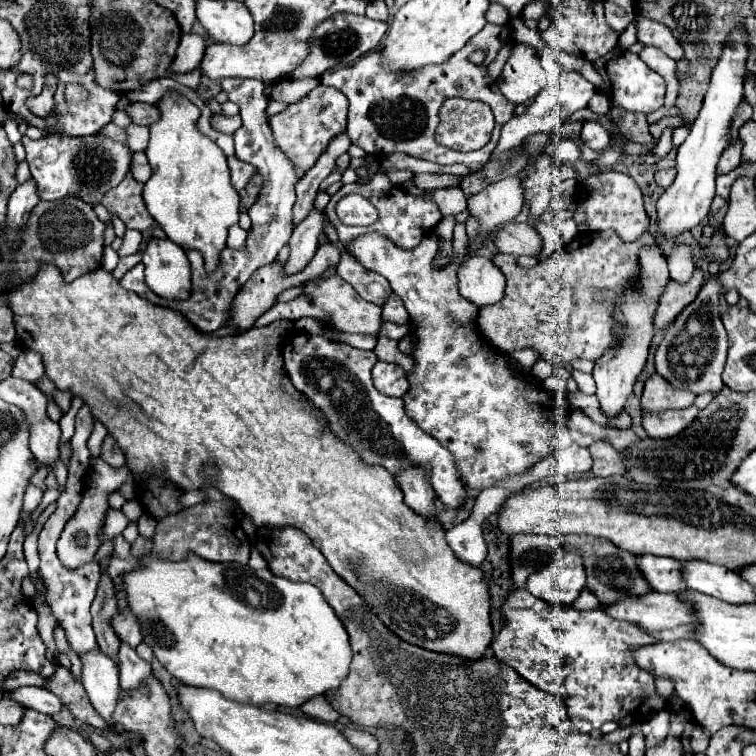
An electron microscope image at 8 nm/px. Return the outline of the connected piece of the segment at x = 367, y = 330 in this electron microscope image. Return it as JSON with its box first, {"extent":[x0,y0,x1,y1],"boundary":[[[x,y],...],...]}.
{"extent":[255,276,383,338],"boundary":[[[331,276],[331,278],[325,278],[325,280],[309,280],[299,298],[285,302],[285,304],[275,304],[271,310],[267,310],[263,316],[257,318],[255,326],[265,326],[269,322],[275,322],[277,318],[299,320],[303,316],[323,318],[323,320],[329,320],[341,332],[367,334],[367,336],[373,336],[373,338],[379,338],[379,332],[381,332],[381,326],[383,326],[381,308],[361,300],[361,296],[357,296],[357,292],[353,292],[353,286],[347,284],[345,280],[341,280],[341,276]]]}

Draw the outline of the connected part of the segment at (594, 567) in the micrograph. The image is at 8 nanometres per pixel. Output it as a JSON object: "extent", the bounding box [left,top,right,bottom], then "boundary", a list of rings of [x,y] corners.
{"extent":[573,536,653,606],"boundary":[[[573,536],[573,548],[577,548],[581,552],[585,568],[587,568],[587,586],[601,600],[603,606],[611,606],[611,604],[619,602],[621,598],[627,598],[629,594],[645,596],[645,594],[653,592],[649,582],[643,580],[643,574],[637,568],[635,556],[631,552],[619,550],[613,542],[609,542],[605,538],[593,538],[593,536],[585,536],[585,538]]]}

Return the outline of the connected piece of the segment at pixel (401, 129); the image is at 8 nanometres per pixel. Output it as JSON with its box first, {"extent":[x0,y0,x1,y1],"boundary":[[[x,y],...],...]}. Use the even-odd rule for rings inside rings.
{"extent":[321,24,515,168],"boundary":[[[487,24],[473,40],[469,40],[455,56],[451,56],[445,64],[437,66],[425,66],[411,74],[399,76],[393,72],[387,72],[381,68],[381,50],[369,52],[363,58],[359,58],[353,66],[347,68],[335,68],[333,72],[325,72],[321,76],[321,82],[325,86],[333,86],[341,90],[349,98],[349,124],[347,124],[347,136],[351,144],[363,148],[367,154],[371,150],[381,150],[383,154],[391,154],[391,148],[403,148],[403,152],[409,152],[413,158],[437,162],[437,164],[455,164],[455,162],[481,162],[481,168],[489,162],[493,148],[499,140],[501,126],[513,116],[515,104],[511,104],[499,90],[497,82],[489,80],[487,66],[495,60],[499,48],[509,42],[511,32],[507,26],[495,26]],[[483,48],[487,52],[487,58],[481,66],[475,66],[467,60],[467,56],[473,50]],[[445,98],[477,98],[481,102],[487,102],[495,114],[495,130],[491,136],[491,142],[483,146],[481,150],[473,152],[455,152],[439,146],[433,140],[435,128],[439,124],[439,108]]]}

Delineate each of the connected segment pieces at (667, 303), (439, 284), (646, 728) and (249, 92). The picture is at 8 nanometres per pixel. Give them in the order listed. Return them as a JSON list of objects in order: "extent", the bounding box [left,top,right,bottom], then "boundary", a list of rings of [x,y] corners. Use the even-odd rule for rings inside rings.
[{"extent":[655,270,705,328],"boundary":[[[695,270],[693,278],[687,284],[677,284],[675,280],[671,280],[665,288],[665,294],[661,296],[661,304],[657,308],[655,314],[655,328],[667,328],[675,316],[695,300],[695,296],[699,294],[701,288],[701,280],[703,280],[705,272],[703,270]]]},{"extent":[349,223,569,490],"boundary":[[[456,223],[452,245],[454,259],[443,270],[435,270],[431,264],[437,254],[437,248],[439,248],[439,238],[435,234],[427,234],[417,248],[403,250],[403,248],[395,246],[387,236],[371,232],[371,234],[363,234],[359,238],[351,240],[349,252],[355,256],[355,260],[361,266],[365,266],[367,270],[377,272],[389,280],[393,292],[403,300],[405,308],[409,310],[411,322],[417,324],[415,332],[419,336],[419,342],[413,352],[415,368],[409,374],[411,388],[403,396],[405,412],[423,432],[435,436],[445,448],[451,450],[451,454],[455,456],[455,464],[459,468],[461,480],[467,488],[485,490],[507,476],[525,472],[541,458],[545,458],[551,452],[555,452],[557,448],[565,446],[569,442],[569,436],[567,436],[563,424],[567,422],[569,414],[567,414],[565,400],[555,398],[547,390],[533,386],[523,374],[515,372],[507,364],[503,352],[499,352],[495,346],[491,346],[477,332],[475,318],[477,318],[479,310],[475,308],[475,304],[471,304],[459,296],[457,276],[455,276],[455,272],[467,255],[467,243],[465,225]]]},{"extent":[641,712,669,748],"boundary":[[[661,712],[661,714],[655,714],[653,718],[649,718],[643,724],[641,734],[645,736],[645,746],[647,748],[659,746],[669,736],[669,714]]]},{"extent":[121,78,297,332],"boundary":[[[225,78],[221,80],[221,86],[225,90],[225,94],[229,96],[231,102],[235,102],[241,108],[241,118],[243,118],[243,126],[233,134],[235,136],[235,156],[239,160],[245,160],[247,164],[253,164],[257,168],[257,172],[263,176],[263,184],[261,184],[261,192],[259,192],[259,200],[257,204],[249,210],[249,216],[253,220],[253,226],[249,230],[247,236],[247,246],[245,250],[231,250],[225,248],[221,252],[221,260],[219,266],[215,268],[213,274],[207,274],[203,268],[203,256],[201,252],[193,252],[189,250],[189,262],[191,262],[191,272],[193,272],[193,294],[189,300],[165,300],[155,296],[153,292],[149,292],[145,280],[143,280],[143,264],[137,264],[135,268],[131,268],[123,278],[121,278],[121,286],[125,290],[131,290],[135,294],[139,294],[141,298],[149,300],[151,304],[157,306],[165,306],[165,308],[173,308],[179,314],[183,314],[189,324],[193,324],[193,328],[197,328],[199,332],[213,332],[221,326],[227,324],[227,316],[229,316],[229,308],[233,302],[233,296],[241,290],[241,286],[251,278],[251,274],[265,266],[271,264],[277,258],[277,252],[281,246],[285,246],[289,242],[289,236],[293,232],[291,220],[293,220],[293,204],[295,204],[295,184],[297,184],[297,176],[293,166],[289,164],[289,160],[285,160],[283,152],[273,144],[273,136],[271,136],[271,128],[267,124],[267,116],[265,116],[265,108],[267,108],[267,98],[265,98],[265,84],[261,80],[241,80],[241,78]]]}]

